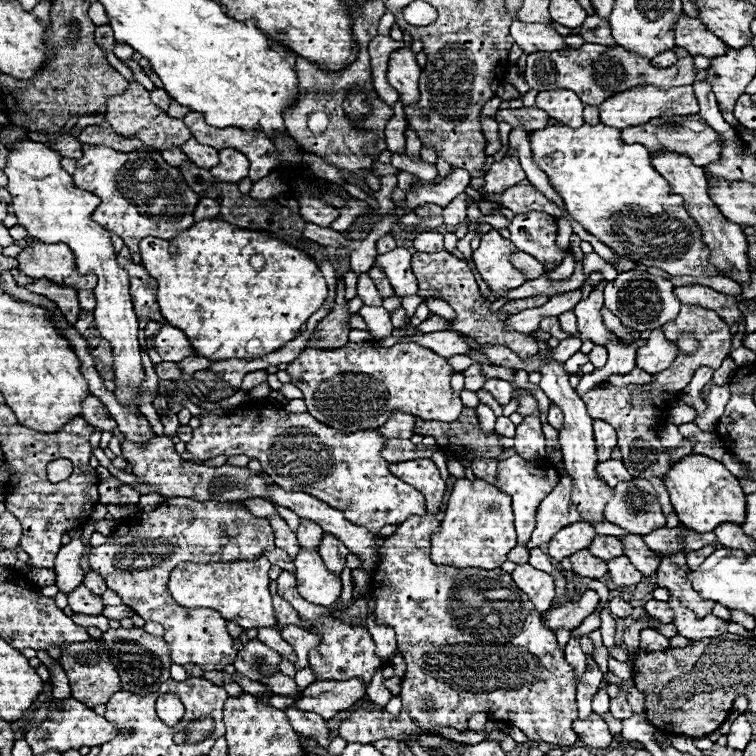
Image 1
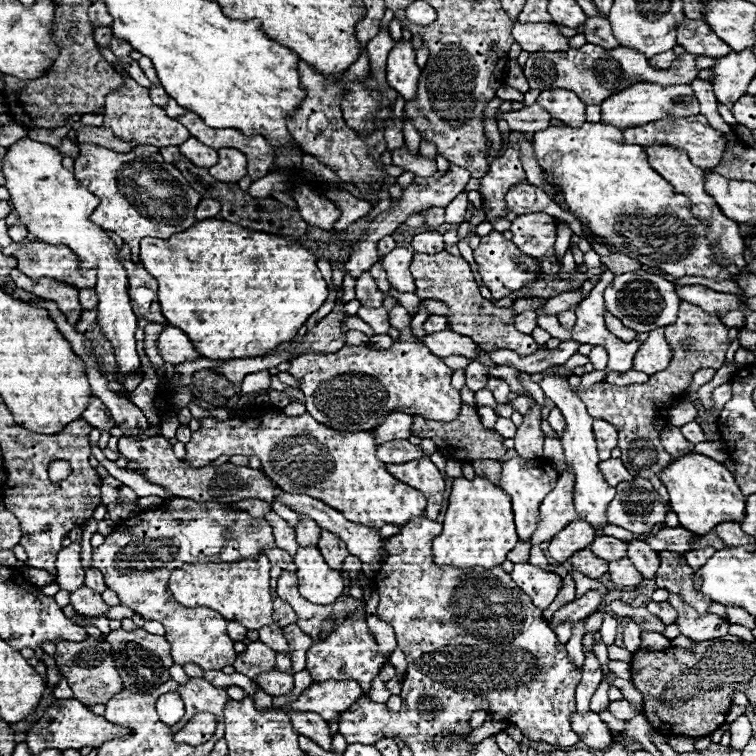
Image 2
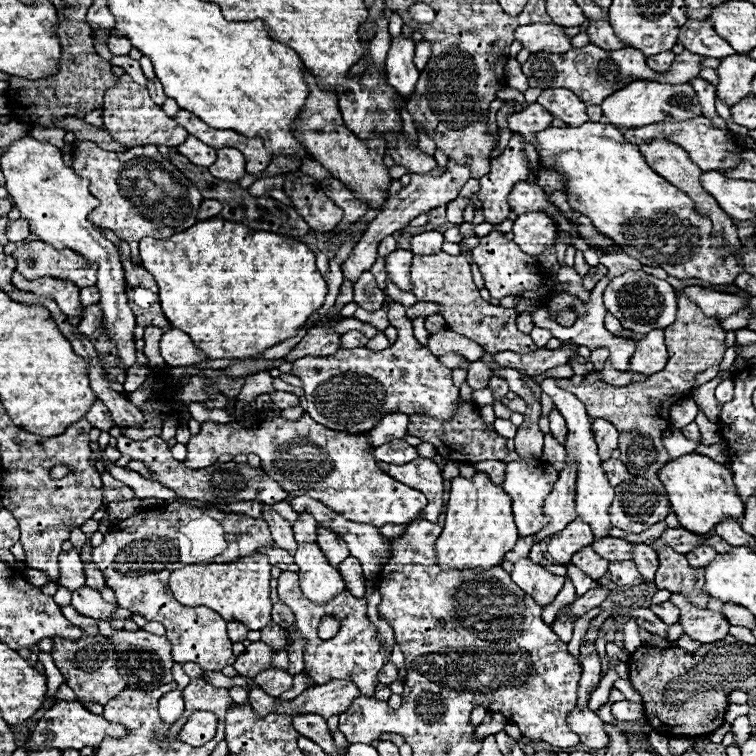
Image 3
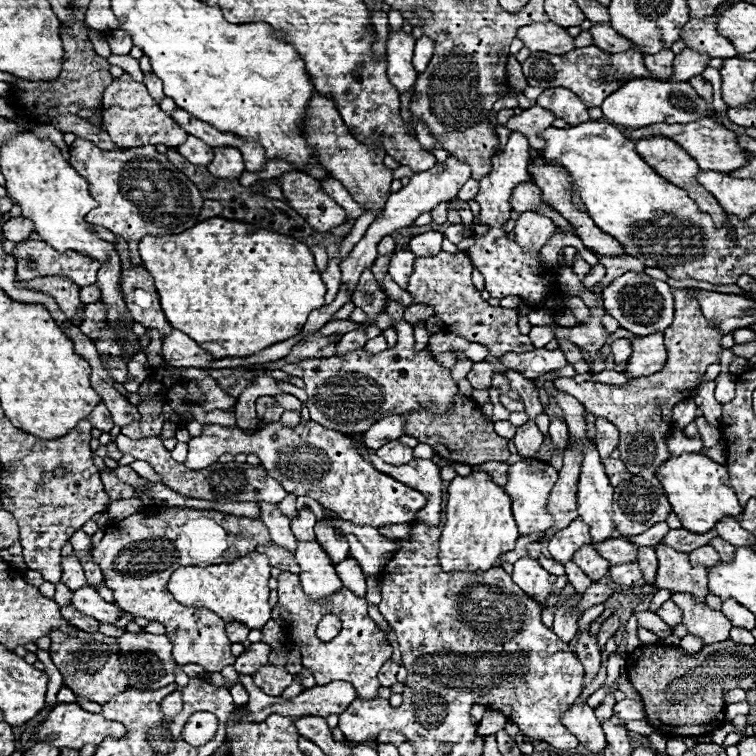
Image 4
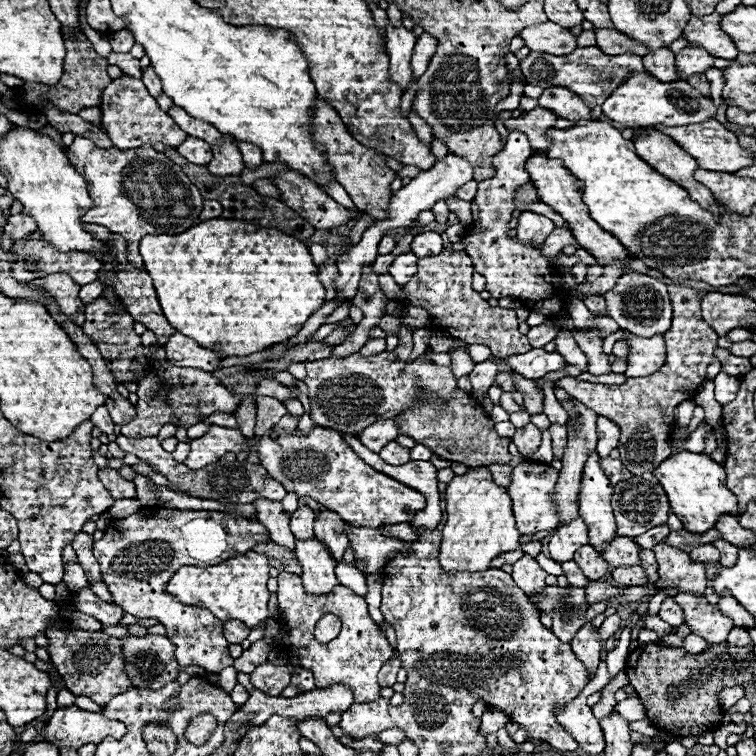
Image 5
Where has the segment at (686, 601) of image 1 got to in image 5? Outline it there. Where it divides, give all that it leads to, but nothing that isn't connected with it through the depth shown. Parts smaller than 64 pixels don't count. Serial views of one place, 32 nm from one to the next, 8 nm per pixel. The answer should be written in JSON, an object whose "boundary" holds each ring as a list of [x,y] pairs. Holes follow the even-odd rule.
{"boundary":[[[660,542],[652,548],[658,560],[658,582],[660,588],[676,588],[678,592],[692,592],[696,596],[704,596],[706,592],[706,568],[700,562],[692,562],[686,552],[670,548]]]}

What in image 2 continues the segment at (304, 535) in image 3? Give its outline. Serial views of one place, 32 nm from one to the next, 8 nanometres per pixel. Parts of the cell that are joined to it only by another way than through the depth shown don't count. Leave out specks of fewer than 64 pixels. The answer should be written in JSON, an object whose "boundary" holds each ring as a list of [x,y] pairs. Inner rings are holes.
{"boundary":[[[302,516],[296,526],[296,540],[300,546],[318,546],[320,526],[312,518]]]}

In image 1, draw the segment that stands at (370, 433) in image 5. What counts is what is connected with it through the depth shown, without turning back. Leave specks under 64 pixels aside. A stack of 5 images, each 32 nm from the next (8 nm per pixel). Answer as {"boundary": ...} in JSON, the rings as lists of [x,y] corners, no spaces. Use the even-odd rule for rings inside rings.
{"boundary":[[[398,412],[396,416],[390,416],[386,424],[380,426],[380,432],[384,432],[384,436],[388,438],[412,438],[416,422],[418,422],[418,416]]]}

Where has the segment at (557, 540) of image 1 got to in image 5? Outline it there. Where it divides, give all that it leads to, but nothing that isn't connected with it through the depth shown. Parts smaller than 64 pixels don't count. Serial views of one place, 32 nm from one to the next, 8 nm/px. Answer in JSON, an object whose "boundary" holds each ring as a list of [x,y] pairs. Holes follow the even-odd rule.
{"boundary":[[[576,518],[576,520],[572,520],[572,524],[558,528],[554,532],[554,536],[550,538],[550,544],[548,544],[550,558],[560,564],[568,562],[568,560],[572,560],[574,552],[580,546],[586,546],[588,542],[590,542],[588,540],[588,526],[584,524],[584,520]]]}

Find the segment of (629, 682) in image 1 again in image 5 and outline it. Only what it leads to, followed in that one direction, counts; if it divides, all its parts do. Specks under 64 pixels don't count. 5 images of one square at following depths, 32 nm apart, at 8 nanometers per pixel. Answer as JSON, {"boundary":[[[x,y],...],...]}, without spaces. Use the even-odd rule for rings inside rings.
{"boundary":[[[626,698],[622,702],[616,704],[616,712],[626,718],[628,722],[634,722],[634,720],[644,720],[646,718],[646,712],[644,712],[644,706],[638,698]]]}

